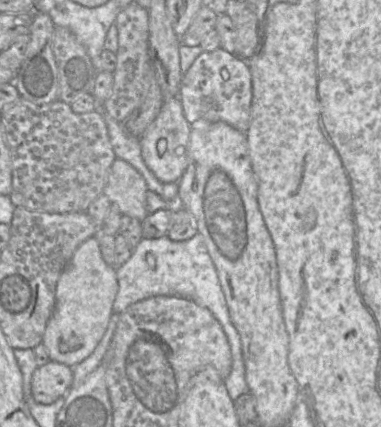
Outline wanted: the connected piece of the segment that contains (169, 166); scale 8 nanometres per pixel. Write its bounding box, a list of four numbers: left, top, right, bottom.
[140,97,191,183]

